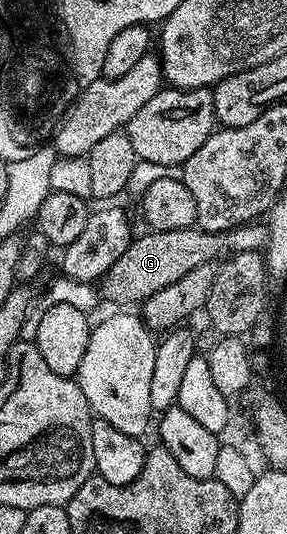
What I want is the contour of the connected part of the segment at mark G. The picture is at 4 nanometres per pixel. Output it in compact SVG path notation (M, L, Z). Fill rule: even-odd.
M262 222L241 224L227 232L205 232L197 226L184 230L143 231L143 236L135 235L130 241L128 250L102 275L100 296L103 301L111 300L114 306L140 306L156 290L172 286L172 282L184 278L188 270L196 266L225 261L235 252L262 252L266 247L266 225ZM134 304L134 305L130 305Z

